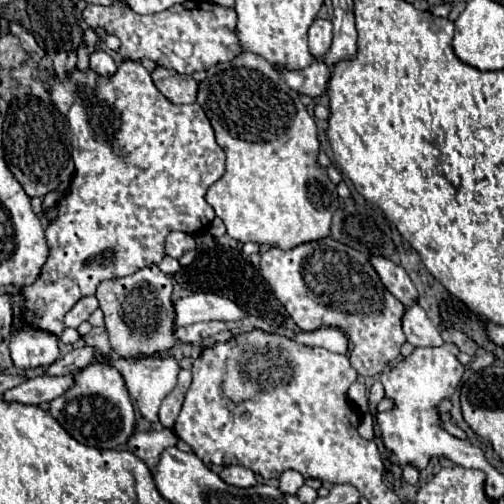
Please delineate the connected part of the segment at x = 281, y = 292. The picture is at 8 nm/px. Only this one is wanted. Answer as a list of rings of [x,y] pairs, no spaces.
[[[323,237],[321,241],[301,243],[287,251],[271,247],[269,251],[261,253],[259,273],[271,285],[279,303],[287,309],[291,319],[303,331],[315,331],[317,327],[339,327],[347,335],[351,343],[349,361],[359,375],[365,377],[379,375],[389,361],[399,357],[399,349],[405,343],[405,335],[401,329],[401,315],[405,307],[383,287],[379,275],[375,273],[369,259],[361,251],[347,247],[331,237]]]

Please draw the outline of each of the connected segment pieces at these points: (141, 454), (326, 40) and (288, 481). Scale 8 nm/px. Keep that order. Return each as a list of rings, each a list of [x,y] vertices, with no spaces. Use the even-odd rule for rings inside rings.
[[[163,429],[163,431],[135,433],[125,447],[131,453],[135,453],[139,459],[143,459],[147,463],[147,467],[155,473],[161,451],[175,445],[175,443],[177,443],[177,435],[171,429]]]
[[[315,19],[309,27],[309,53],[313,57],[323,57],[329,47],[331,47],[331,39],[333,39],[333,25],[329,19]]]
[[[293,469],[283,471],[283,473],[281,473],[281,477],[279,477],[279,481],[281,481],[279,489],[281,489],[283,493],[291,493],[291,495],[295,495],[295,493],[297,493],[297,489],[305,483],[303,475],[301,475],[299,471],[293,471]]]

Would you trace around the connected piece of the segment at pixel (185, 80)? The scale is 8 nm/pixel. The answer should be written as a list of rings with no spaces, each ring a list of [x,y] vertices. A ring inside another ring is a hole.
[[[157,67],[155,71],[151,71],[151,77],[153,77],[155,87],[157,87],[171,103],[175,103],[175,105],[185,105],[185,103],[193,103],[193,101],[195,101],[199,83],[197,83],[191,75],[175,73],[175,69]]]

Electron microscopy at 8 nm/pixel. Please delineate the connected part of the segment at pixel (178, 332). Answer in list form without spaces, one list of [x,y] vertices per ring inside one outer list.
[[[207,321],[207,323],[193,323],[193,325],[187,325],[187,327],[179,327],[175,329],[175,337],[183,343],[197,343],[205,337],[211,337],[219,331],[225,329],[225,323],[221,321]]]

